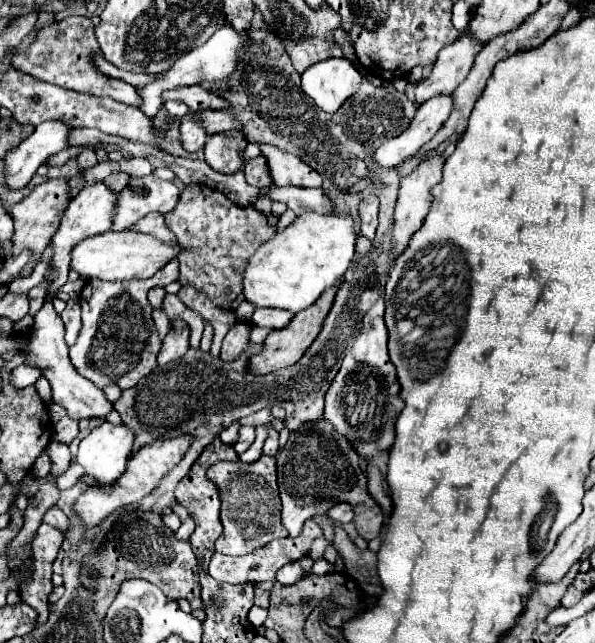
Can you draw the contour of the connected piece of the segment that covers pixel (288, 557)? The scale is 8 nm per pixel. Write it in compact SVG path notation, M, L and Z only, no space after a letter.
M309 519L305 525L303 525L303 531L299 537L285 537L285 539L275 539L271 541L269 545L265 547L259 547L255 549L253 553L249 555L241 555L241 557L233 557L233 555L221 555L221 553L215 553L211 557L211 567L209 567L209 573L213 579L217 579L219 583L261 583L261 581L273 581L275 579L275 573L277 569L281 569L285 563L291 563L291 561L299 561L301 557L307 555L311 543L315 537L321 537L321 529L319 525Z

